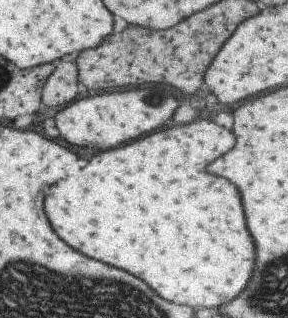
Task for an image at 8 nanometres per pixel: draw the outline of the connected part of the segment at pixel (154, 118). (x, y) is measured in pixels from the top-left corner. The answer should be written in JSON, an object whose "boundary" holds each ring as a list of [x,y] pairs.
{"boundary":[[[142,86],[122,92],[102,92],[102,94],[86,96],[59,110],[53,118],[54,124],[60,136],[68,144],[108,150],[164,126],[178,106],[178,100],[172,94],[172,90],[174,88],[170,86],[168,88]]]}

